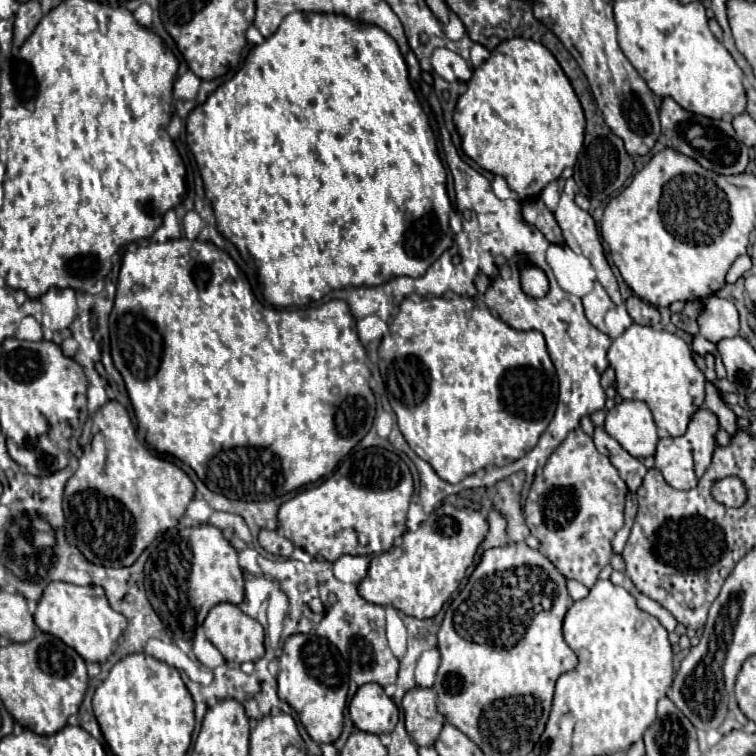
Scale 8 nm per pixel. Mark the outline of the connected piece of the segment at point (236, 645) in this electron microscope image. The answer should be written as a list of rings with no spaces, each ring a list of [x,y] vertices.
[[[219,603],[215,605],[207,619],[203,621],[203,629],[207,639],[221,651],[225,661],[229,663],[245,663],[245,661],[257,661],[263,657],[263,627],[249,615],[245,615],[237,605],[233,603]]]

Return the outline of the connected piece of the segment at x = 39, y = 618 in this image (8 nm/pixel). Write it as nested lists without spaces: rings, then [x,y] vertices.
[[[49,583],[39,599],[35,611],[35,625],[43,633],[53,633],[69,647],[73,647],[85,661],[103,663],[113,653],[113,647],[127,627],[127,619],[111,609],[101,587],[79,587],[73,583]]]

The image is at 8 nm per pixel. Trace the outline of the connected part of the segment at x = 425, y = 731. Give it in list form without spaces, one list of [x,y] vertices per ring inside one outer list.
[[[413,687],[403,697],[405,728],[419,747],[435,743],[443,727],[443,715],[437,711],[437,695],[429,687]]]

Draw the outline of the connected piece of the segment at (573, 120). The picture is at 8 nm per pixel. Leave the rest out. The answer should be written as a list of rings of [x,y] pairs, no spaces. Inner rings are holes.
[[[513,37],[501,41],[493,51],[491,57],[473,69],[473,77],[467,83],[467,91],[459,97],[453,121],[463,141],[463,151],[471,157],[481,169],[505,177],[511,191],[525,197],[537,197],[541,189],[559,179],[565,167],[573,167],[577,155],[583,147],[583,131],[585,131],[585,117],[569,79],[565,77],[557,59],[545,49],[541,43],[531,39]]]

